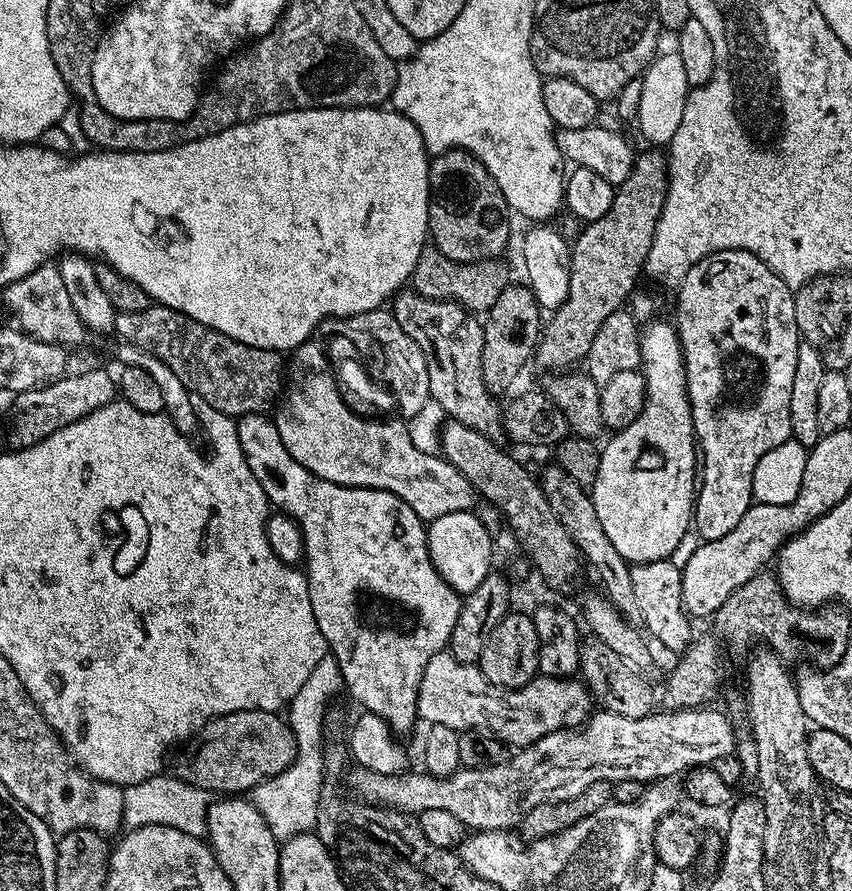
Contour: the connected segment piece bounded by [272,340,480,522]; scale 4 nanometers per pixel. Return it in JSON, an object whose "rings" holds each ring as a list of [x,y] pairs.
{"rings":[[[307,340],[299,344],[298,347],[291,351],[290,360],[286,366],[287,380],[285,388],[283,389],[281,398],[277,403],[274,410],[273,420],[275,422],[276,429],[278,430],[279,437],[282,438],[283,445],[290,451],[291,457],[294,458],[304,468],[310,470],[316,477],[322,478],[324,481],[334,482],[338,485],[346,485],[348,487],[366,487],[374,489],[386,489],[386,491],[395,494],[402,498],[404,502],[411,506],[411,509],[418,514],[420,520],[425,522],[431,522],[438,517],[448,513],[460,513],[465,511],[471,511],[477,506],[476,500],[479,501],[479,493],[476,491],[475,486],[470,482],[468,478],[460,470],[458,470],[452,463],[444,459],[441,455],[425,453],[418,450],[410,438],[408,425],[405,421],[392,420],[393,418],[369,418],[361,416],[355,413],[346,405],[344,399],[341,396],[341,392],[338,388],[338,384],[335,378],[335,371],[332,364],[328,359],[327,351],[322,344],[314,342],[315,340]]]}

